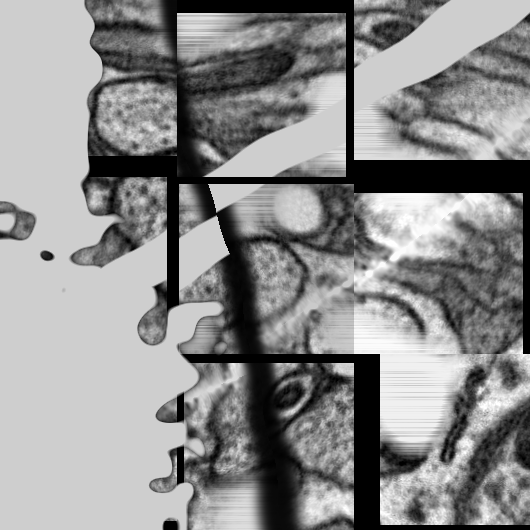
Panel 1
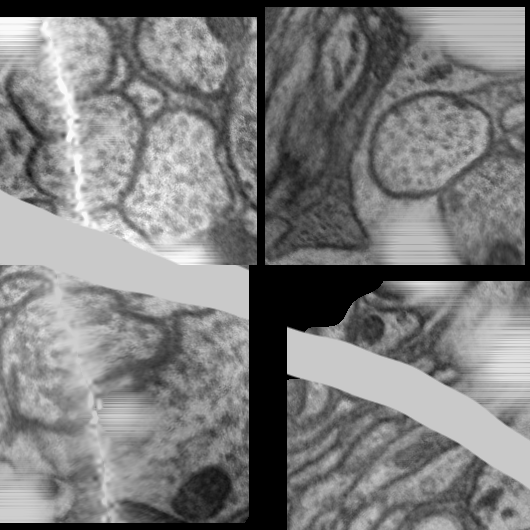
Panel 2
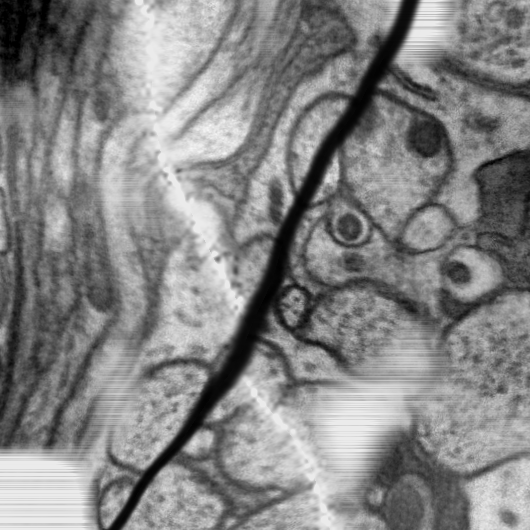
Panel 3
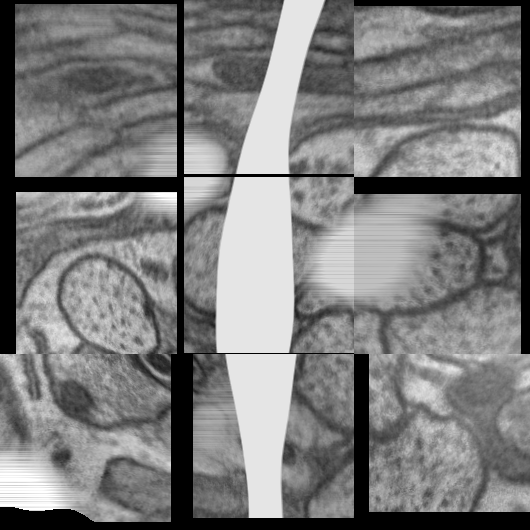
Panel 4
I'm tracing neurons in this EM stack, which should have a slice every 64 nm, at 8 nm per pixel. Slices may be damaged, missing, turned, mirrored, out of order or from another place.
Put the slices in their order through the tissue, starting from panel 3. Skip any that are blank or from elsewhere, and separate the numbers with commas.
3, 1, 4, 2

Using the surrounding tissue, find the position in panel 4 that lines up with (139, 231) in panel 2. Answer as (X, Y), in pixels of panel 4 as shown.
(386, 350)

